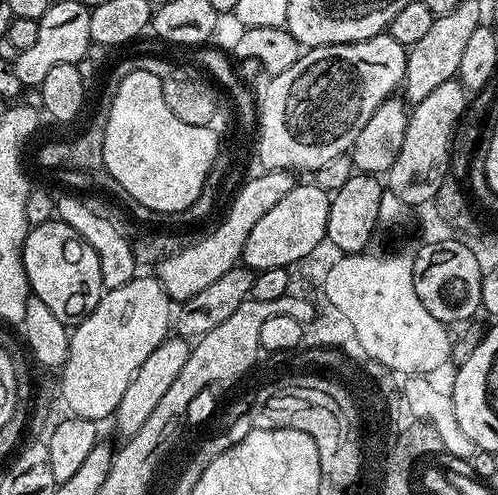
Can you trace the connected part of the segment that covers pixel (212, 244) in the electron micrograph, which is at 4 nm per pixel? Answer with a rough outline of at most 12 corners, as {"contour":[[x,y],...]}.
{"contour":[[268,171],[234,197],[225,221],[157,267],[185,303],[238,266],[263,217],[294,192]]}

